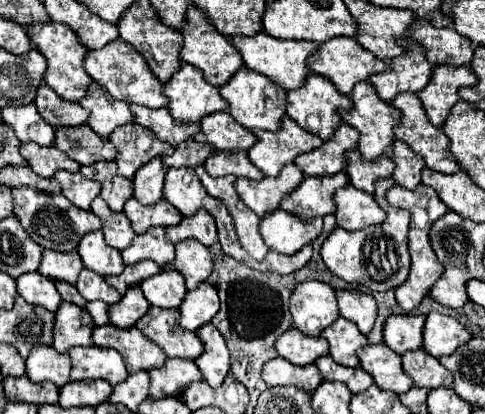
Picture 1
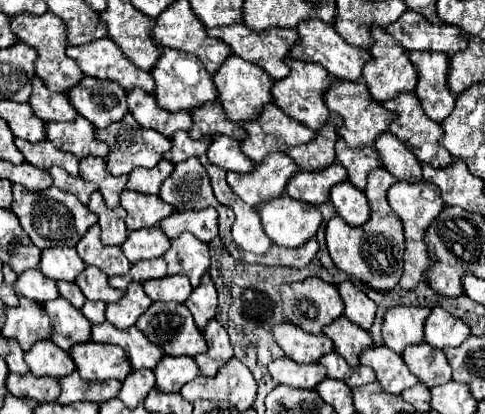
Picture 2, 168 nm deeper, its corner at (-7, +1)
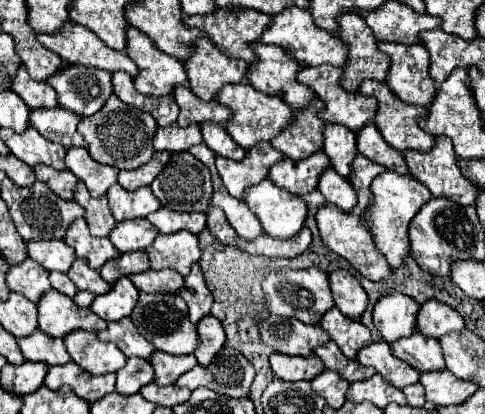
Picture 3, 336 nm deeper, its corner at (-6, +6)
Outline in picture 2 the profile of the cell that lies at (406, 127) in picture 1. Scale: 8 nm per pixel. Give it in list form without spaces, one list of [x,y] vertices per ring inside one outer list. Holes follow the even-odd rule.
[[[403,92],[393,100],[383,102],[383,106],[391,112],[397,114],[397,118],[393,120],[389,132],[395,134],[403,144],[409,146],[409,150],[413,150],[413,154],[425,164],[431,164],[433,168],[447,168],[453,162],[453,156],[449,154],[449,150],[445,146],[441,146],[441,138],[443,138],[443,128],[441,124],[433,122],[431,118],[427,118],[427,114],[423,114],[423,108],[419,106],[419,100],[415,98],[415,92]]]

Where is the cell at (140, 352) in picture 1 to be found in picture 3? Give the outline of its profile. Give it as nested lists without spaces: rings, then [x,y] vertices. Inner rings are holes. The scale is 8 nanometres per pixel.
[[[128,317],[108,323],[108,327],[98,333],[98,337],[100,337],[100,341],[110,341],[110,343],[118,345],[118,349],[126,357],[148,359],[154,353],[154,345],[150,345],[150,341],[146,341],[146,337],[142,337],[138,333],[138,329],[134,327],[134,323]]]

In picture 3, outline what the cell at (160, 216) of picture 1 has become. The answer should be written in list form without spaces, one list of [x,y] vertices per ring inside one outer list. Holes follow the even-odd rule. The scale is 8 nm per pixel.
[[[114,183],[108,193],[110,213],[116,221],[134,219],[134,217],[148,217],[150,213],[160,209],[160,201],[156,201],[150,187],[140,187],[136,191],[126,191],[118,183]]]

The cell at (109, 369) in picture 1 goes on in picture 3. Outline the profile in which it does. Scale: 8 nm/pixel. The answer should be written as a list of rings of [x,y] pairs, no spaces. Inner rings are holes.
[[[74,331],[64,337],[66,349],[74,363],[92,375],[104,375],[122,369],[126,363],[126,355],[112,343],[98,341],[94,331]]]

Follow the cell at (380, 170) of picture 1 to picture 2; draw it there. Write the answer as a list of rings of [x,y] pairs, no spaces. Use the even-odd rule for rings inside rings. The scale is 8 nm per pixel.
[[[339,138],[339,142],[335,144],[335,152],[337,152],[337,162],[343,164],[349,174],[349,182],[359,190],[367,188],[367,174],[371,170],[383,166],[379,162],[379,152],[373,146],[365,146],[361,150],[351,150],[343,142],[343,138]]]

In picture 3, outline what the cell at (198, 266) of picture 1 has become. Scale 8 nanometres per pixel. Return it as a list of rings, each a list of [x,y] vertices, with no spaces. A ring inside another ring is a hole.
[[[178,231],[172,235],[158,235],[150,249],[146,249],[150,267],[160,269],[174,269],[180,275],[188,275],[190,267],[200,259],[198,239],[192,233]]]

